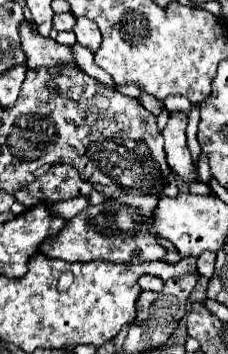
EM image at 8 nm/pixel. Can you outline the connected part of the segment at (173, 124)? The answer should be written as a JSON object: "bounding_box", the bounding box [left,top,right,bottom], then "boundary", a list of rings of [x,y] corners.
{"bounding_box":[161,111,197,183],"boundary":[[[175,111],[169,115],[167,127],[161,131],[165,137],[165,153],[169,167],[187,183],[197,181],[197,171],[193,169],[193,159],[187,149],[185,139],[185,127],[187,127],[187,113]]]}

